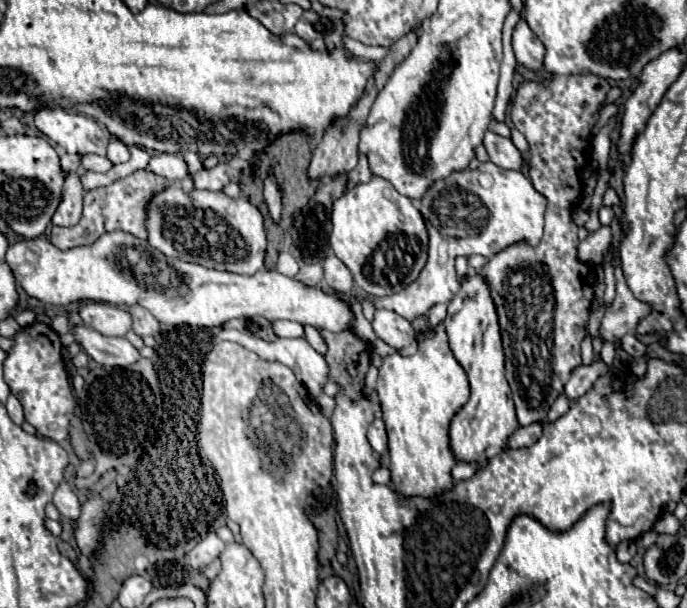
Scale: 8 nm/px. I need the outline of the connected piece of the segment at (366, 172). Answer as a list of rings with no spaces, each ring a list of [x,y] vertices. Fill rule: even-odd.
[[[359,157],[359,163],[357,163],[357,167],[353,169],[353,171],[349,171],[349,185],[347,185],[347,189],[351,189],[353,185],[357,185],[357,183],[365,183],[365,181],[369,181],[373,175],[371,175],[371,169],[369,169],[369,163],[365,161],[365,157]]]

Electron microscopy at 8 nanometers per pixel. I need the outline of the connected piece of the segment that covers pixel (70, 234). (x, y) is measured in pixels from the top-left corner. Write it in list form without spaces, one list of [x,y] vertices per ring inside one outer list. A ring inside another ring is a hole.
[[[139,169],[123,179],[117,179],[115,183],[111,183],[107,187],[93,189],[83,197],[81,221],[73,227],[55,227],[53,225],[49,241],[53,245],[57,245],[57,249],[65,251],[65,249],[81,247],[81,245],[91,245],[93,241],[97,241],[97,237],[101,237],[103,233],[111,233],[111,231],[125,231],[135,237],[147,239],[145,221],[147,221],[149,201],[153,199],[153,195],[161,193],[161,189],[167,189],[169,185],[175,185],[175,181],[169,181],[147,169]]]

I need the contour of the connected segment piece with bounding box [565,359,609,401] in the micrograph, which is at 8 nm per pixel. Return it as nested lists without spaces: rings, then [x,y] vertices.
[[[593,359],[591,365],[577,367],[573,371],[571,379],[565,385],[565,395],[571,401],[577,399],[577,397],[581,397],[581,395],[585,395],[591,389],[591,385],[595,383],[595,379],[601,377],[601,375],[607,375],[607,371],[609,371],[609,367],[603,363],[603,359]]]

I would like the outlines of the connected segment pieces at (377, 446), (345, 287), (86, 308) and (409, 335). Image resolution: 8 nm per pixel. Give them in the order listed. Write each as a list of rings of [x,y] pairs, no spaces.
[[[375,419],[371,423],[369,433],[367,433],[367,439],[369,439],[369,443],[371,443],[371,447],[373,447],[375,453],[379,453],[379,455],[387,453],[387,433],[385,433],[383,419]]]
[[[333,253],[325,257],[325,261],[323,261],[323,273],[325,273],[323,281],[325,281],[327,287],[331,287],[335,291],[343,291],[343,293],[351,293],[355,289],[351,271]]]
[[[87,301],[79,307],[79,315],[85,325],[109,337],[123,337],[131,329],[131,315],[115,305]]]
[[[375,309],[373,315],[373,331],[379,339],[383,339],[389,347],[393,349],[403,349],[413,341],[413,331],[411,325],[401,319],[397,313],[387,311],[387,309]]]

